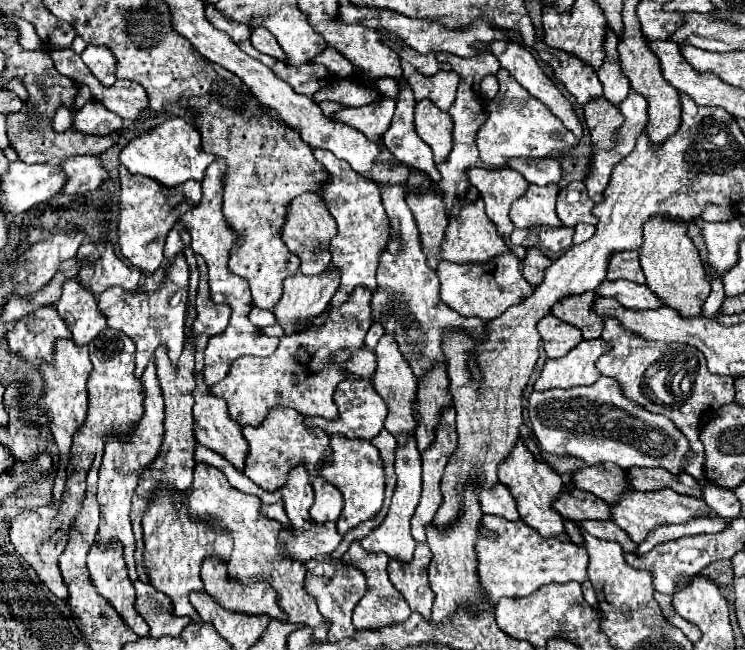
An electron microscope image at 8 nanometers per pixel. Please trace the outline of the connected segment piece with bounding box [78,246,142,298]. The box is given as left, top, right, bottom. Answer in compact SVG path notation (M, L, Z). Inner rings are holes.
M110 246L104 248L104 256L100 258L100 264L92 264L92 268L80 268L78 272L80 286L90 290L94 298L98 298L104 290L112 286L122 286L126 292L134 292L140 286L140 278L142 272L132 270L128 264L116 258Z

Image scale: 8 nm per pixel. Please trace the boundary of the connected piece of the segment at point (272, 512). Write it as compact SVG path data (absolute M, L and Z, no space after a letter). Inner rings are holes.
M274 502L274 504L264 504L264 514L266 516L270 516L270 518L274 518L274 520L278 520L280 524L286 524L288 520L286 520L286 516L284 516L284 508L282 508L282 504L280 502Z

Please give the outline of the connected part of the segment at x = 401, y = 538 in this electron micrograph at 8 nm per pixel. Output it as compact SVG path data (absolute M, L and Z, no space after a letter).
M416 442L412 444L406 444L404 448L396 448L396 476L398 476L398 484L396 484L396 490L394 490L394 496L392 496L392 504L390 504L390 510L388 510L388 516L384 518L384 522L372 532L368 534L360 544L366 552L374 552L374 554L388 554L390 560L396 560L400 564L406 564L412 560L412 554L414 554L414 548L416 548L416 542L412 540L410 536L410 520L416 512L416 504L420 502L420 492L422 492L422 480L420 480L420 474L422 474L422 466L420 466L420 454L416 450Z

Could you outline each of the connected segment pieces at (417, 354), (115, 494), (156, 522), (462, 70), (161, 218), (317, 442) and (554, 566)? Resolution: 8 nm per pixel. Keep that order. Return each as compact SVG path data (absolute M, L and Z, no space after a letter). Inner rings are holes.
M380 186L382 190L382 202L386 208L386 214L392 222L392 232L400 232L404 248L400 250L400 256L392 256L386 250L382 252L380 266L376 272L378 286L372 294L370 308L372 308L372 322L380 322L386 334L396 336L396 344L404 360L410 364L416 380L420 382L436 364L446 362L442 354L442 336L448 332L464 332L474 342L486 342L488 336L488 320L482 318L464 318L458 312L450 310L438 294L438 276L434 270L426 264L426 254L422 252L418 230L414 224L414 218L410 214L410 208L404 200L404 188L402 186Z
M154 362L148 364L142 376L142 394L144 394L144 416L140 424L136 426L134 438L130 442L120 442L118 438L108 438L104 448L104 460L100 466L100 482L98 482L98 504L100 504L100 526L96 540L100 542L100 548L106 550L110 542L120 542L124 550L124 560L128 566L128 576L134 576L134 536L130 526L130 498L140 482L142 470L146 464L152 464L156 456L160 454L160 446L164 440L164 402L160 396L158 380L156 380L156 366Z
M162 490L152 500L152 506L142 518L144 528L144 560L142 566L150 578L150 584L172 600L174 616L198 616L190 606L190 592L202 592L204 584L200 578L200 566L204 558L218 558L220 562L230 562L232 540L228 532L208 528L208 524L192 520L186 512L186 504L180 512L174 512L172 498L168 490Z
M438 52L436 58L440 62L450 62L452 70L460 76L460 86L458 86L458 96L452 104L452 108L448 110L448 114L452 116L454 120L454 146L452 146L452 152L450 156L442 162L442 164L436 164L438 172L442 174L442 180L440 180L440 190L444 192L444 204L446 204L446 210L450 212L452 210L452 204L454 204L454 198L464 198L468 188L470 188L470 180L468 180L468 168L472 166L480 166L480 168L494 168L492 164L482 164L480 156L478 156L478 148L476 148L476 132L480 130L480 126L486 122L488 114L486 114L486 108L484 108L484 98L480 94L480 82L482 78L490 76L490 74L496 74L500 70L500 62L490 56L488 52L479 53L474 57L461 58L459 56Z
M120 166L120 218L118 218L118 244L126 260L130 260L132 266L140 268L142 272L156 272L162 262L162 248L164 238L168 230L174 226L174 222L200 204L202 190L200 182L188 182L180 184L180 188L160 188L154 180L148 180L144 176L132 176L124 166Z
M284 406L272 408L260 426L242 426L242 436L244 436L244 440L248 443L248 455L245 460L247 471L244 474L254 483L258 484L262 490L266 490L266 492L280 490L286 484L290 470L300 466L300 464L306 466L310 476L316 476L320 472L320 468L324 466L324 462L332 456L330 438L324 436L324 432L316 432L316 430L304 428L304 416L300 416L296 410L284 408Z
M484 514L482 526L498 534L496 540L480 536L476 544L480 582L484 584L488 596L492 596L494 604L502 596L516 596L516 598L528 596L536 592L542 584L564 584L572 580L584 584L588 580L586 576L588 552L584 546L542 538L540 534L532 532L532 528L528 528L528 524L524 524L522 520L510 522Z

